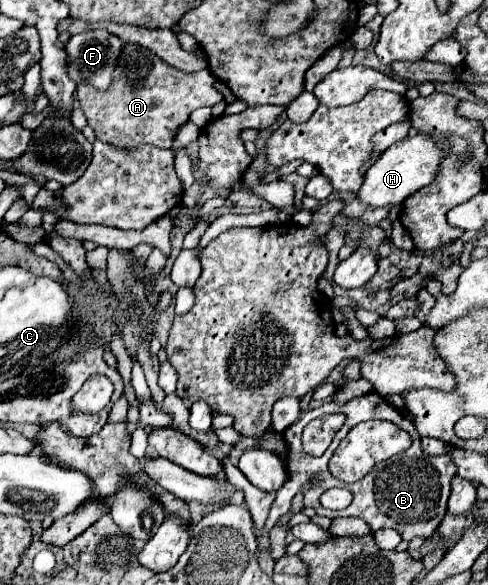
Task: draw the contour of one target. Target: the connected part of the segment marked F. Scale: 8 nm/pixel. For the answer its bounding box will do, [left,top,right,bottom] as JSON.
[64,28,124,90]

